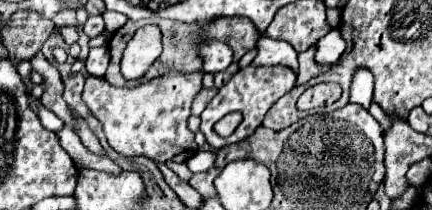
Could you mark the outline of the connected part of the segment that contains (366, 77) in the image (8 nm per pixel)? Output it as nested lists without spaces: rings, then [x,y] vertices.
[[[358,66],[354,70],[350,84],[350,102],[358,102],[364,108],[368,108],[372,102],[372,94],[374,94],[374,74],[368,68]]]

